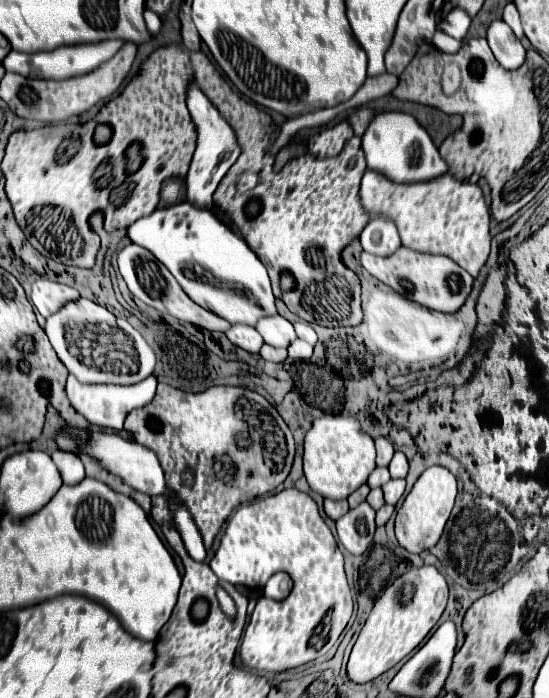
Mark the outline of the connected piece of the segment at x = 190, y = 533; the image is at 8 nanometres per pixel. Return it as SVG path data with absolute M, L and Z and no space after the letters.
M186 510L186 522L176 522L176 528L178 528L178 532L180 532L180 536L182 536L184 544L186 544L188 554L194 560L202 562L206 558L206 548L202 544L202 536L200 536L196 524L192 522L192 516L188 516L188 510Z

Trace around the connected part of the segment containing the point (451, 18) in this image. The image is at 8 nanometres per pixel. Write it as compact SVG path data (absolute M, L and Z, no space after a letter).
M453 8L447 17L437 22L439 29L456 40L462 40L466 36L468 26L470 26L470 16L462 8Z

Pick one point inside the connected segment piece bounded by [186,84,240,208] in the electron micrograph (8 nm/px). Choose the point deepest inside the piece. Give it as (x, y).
(217, 149)

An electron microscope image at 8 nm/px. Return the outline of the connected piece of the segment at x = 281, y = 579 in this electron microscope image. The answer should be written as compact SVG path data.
M276 572L264 586L264 596L272 600L284 600L292 590L292 578L284 572Z

